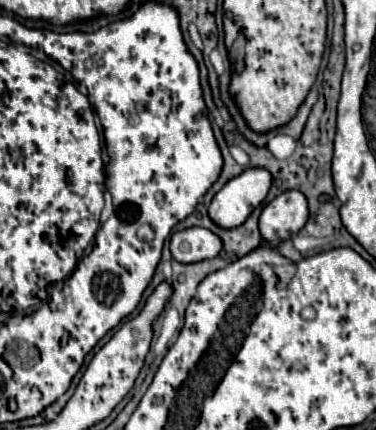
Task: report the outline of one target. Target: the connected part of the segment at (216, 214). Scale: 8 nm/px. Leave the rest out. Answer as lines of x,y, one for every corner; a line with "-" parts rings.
247,168
231,178
211,200
209,216
221,228
241,226
249,214
265,200
271,186
271,174
263,168

